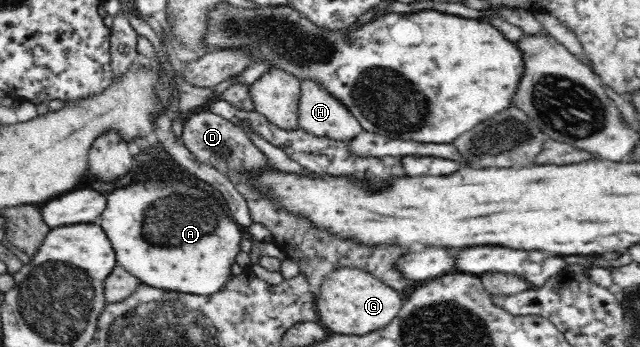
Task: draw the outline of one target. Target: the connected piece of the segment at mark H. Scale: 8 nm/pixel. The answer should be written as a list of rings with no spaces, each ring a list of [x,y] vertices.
[[[314,78],[301,79],[299,126],[338,140],[354,139],[363,128],[350,108]]]

